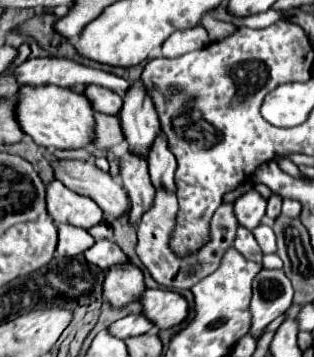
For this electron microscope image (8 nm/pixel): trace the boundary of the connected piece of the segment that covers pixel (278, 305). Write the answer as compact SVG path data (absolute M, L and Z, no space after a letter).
M267 271L261 273L253 281L253 299L251 299L251 331L255 341L263 335L263 329L281 313L285 313L293 299L291 281L283 271Z

